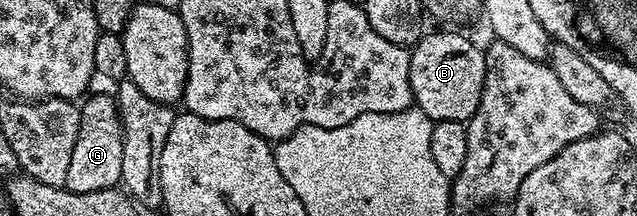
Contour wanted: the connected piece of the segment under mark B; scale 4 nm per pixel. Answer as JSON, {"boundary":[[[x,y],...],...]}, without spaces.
{"boundary":[[[431,31],[421,35],[410,51],[413,104],[435,122],[458,121],[467,124],[478,109],[478,101],[482,101],[482,85],[486,81],[484,51],[456,31]]]}

